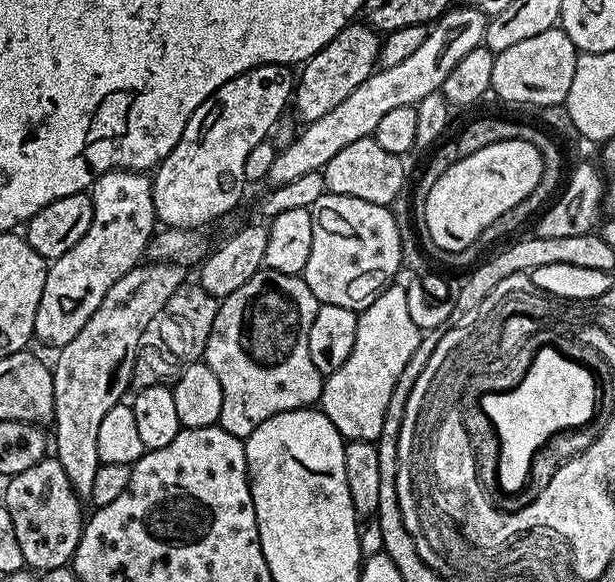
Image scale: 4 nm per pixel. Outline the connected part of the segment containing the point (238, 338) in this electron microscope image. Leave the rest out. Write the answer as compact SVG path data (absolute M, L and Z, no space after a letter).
M268 268L257 272L247 283L237 288L237 291L233 291L232 294L220 300L217 319L213 321L213 331L209 331L209 343L202 356L202 360L217 375L217 381L221 383L223 399L221 401L221 415L217 422L220 429L229 431L229 435L234 437L245 439L253 431L257 431L257 427L261 427L261 423L265 423L265 419L273 419L273 415L281 415L285 411L310 409L322 398L325 375L317 369L316 364L313 363L313 355L309 353L309 327L313 327L313 319L317 315L319 306L318 299L313 295L313 291L309 291L302 276L293 273L278 273Z

